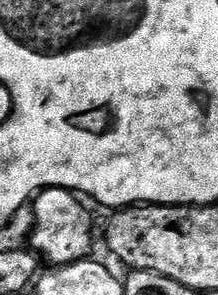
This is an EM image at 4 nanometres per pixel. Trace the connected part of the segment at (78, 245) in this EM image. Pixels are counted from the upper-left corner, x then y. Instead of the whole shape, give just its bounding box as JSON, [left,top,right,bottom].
[30,187,95,268]

